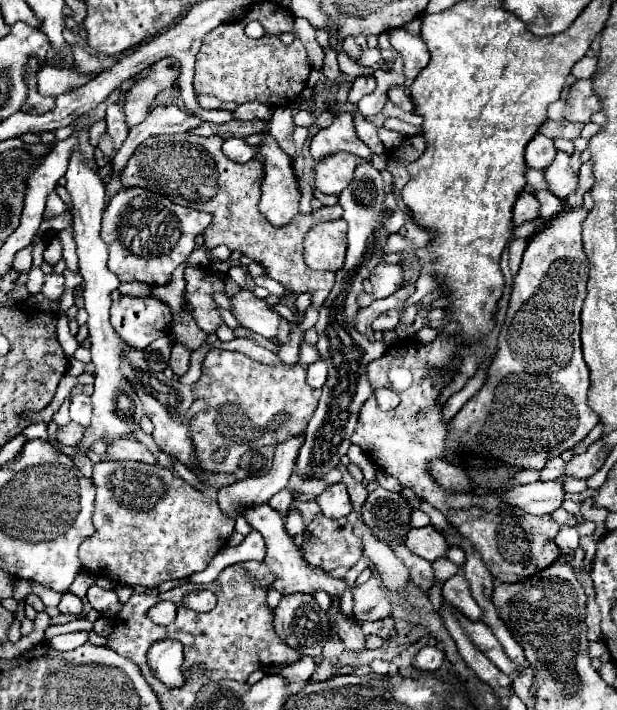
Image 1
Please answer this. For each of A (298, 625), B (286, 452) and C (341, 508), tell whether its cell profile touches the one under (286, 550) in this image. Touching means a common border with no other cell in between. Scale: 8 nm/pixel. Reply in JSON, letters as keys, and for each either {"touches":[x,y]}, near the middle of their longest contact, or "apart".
{"A":{"touches":[298,592]},"B":{"touches":[255,507]},"C":"apart"}

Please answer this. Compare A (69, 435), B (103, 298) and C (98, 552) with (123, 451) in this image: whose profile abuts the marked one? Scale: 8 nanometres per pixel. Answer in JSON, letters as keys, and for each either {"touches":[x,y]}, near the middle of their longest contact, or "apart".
{"A":"apart","B":{"touches":[122,438]},"C":{"touches":[131,460]}}

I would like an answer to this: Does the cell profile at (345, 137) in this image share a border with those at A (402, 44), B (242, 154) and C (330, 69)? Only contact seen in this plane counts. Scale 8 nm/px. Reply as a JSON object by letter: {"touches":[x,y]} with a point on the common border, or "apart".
{"A":"apart","B":"apart","C":"apart"}

